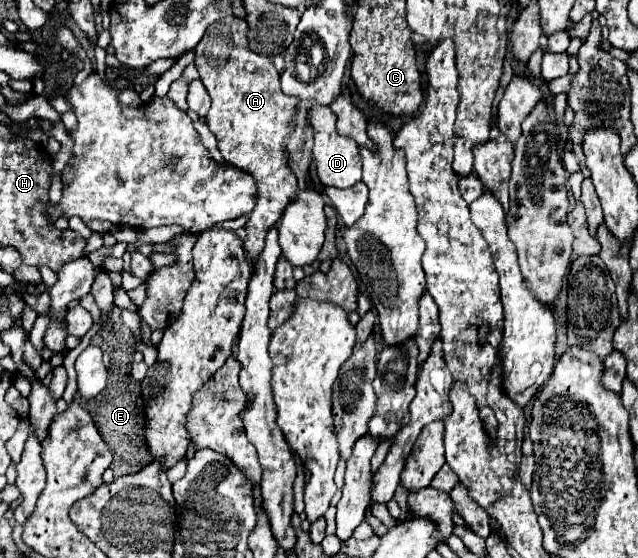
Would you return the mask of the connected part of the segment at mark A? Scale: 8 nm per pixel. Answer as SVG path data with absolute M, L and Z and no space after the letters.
M238 16L216 20L210 28L206 28L204 40L198 48L194 48L194 64L198 68L200 82L212 98L206 124L218 140L218 150L222 152L224 162L250 174L256 182L256 206L248 214L248 222L244 226L244 252L250 262L256 262L264 248L268 230L276 226L284 208L298 196L296 176L290 174L288 156L284 154L290 120L298 100L280 90L280 76L272 60L248 50L246 32L248 24Z

